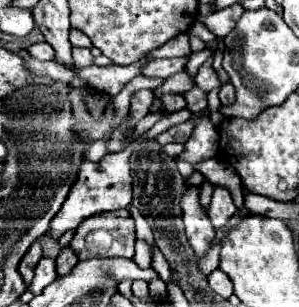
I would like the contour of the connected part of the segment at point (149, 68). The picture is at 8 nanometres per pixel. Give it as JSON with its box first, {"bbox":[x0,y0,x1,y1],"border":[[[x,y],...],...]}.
{"bbox":[142,57,186,79],"border":[[[178,57],[178,59],[156,59],[156,61],[148,61],[142,67],[142,75],[144,77],[160,77],[166,79],[178,71],[182,71],[186,67],[186,59]]]}

